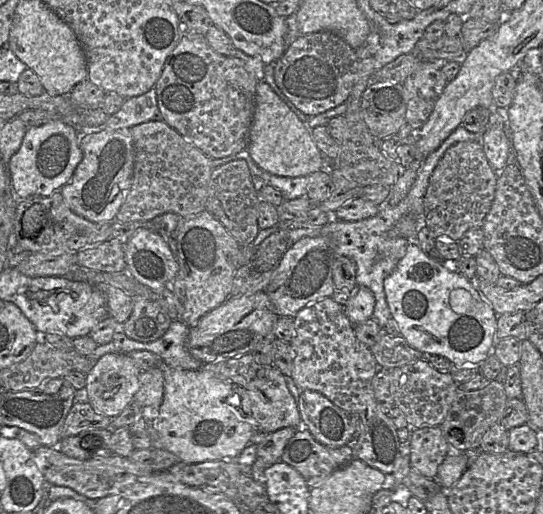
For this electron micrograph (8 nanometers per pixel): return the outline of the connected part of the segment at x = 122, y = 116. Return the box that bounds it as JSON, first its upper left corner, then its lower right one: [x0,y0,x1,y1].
[79,87,162,134]

